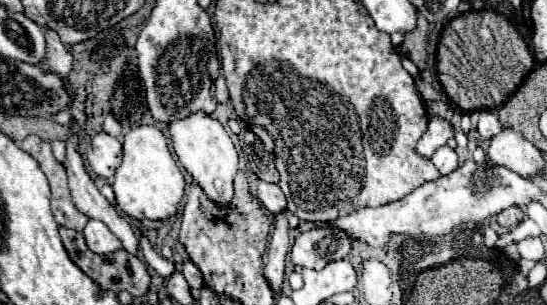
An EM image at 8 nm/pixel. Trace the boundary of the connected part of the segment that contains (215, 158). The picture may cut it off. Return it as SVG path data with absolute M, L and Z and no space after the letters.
M197 112L185 120L173 122L169 126L169 132L171 132L175 154L181 166L193 176L193 182L201 186L203 194L211 202L215 202L221 208L227 208L233 202L233 178L239 172L237 168L239 156L225 128L213 116L205 116L203 112Z

